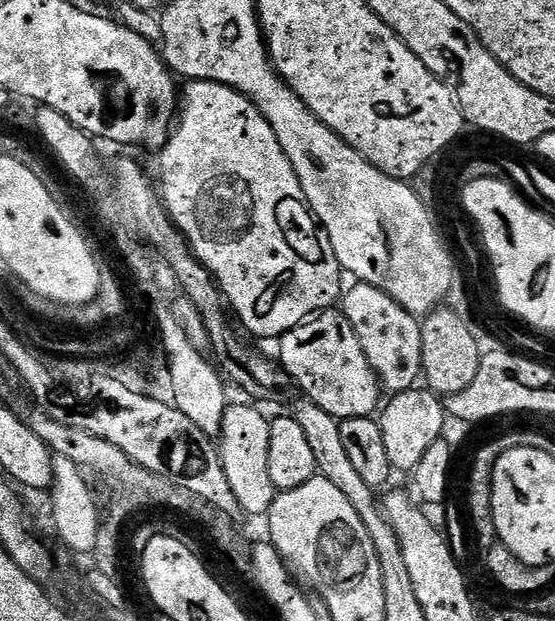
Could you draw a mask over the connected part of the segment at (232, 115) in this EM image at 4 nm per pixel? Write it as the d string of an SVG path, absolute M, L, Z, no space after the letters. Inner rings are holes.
M192 81L181 89L181 104L177 109L177 120L171 130L171 136L167 144L158 150L159 157L159 185L161 201L167 210L167 216L171 218L171 224L179 230L184 241L187 242L195 259L202 263L211 276L215 279L218 292L231 304L233 312L239 316L239 321L251 333L259 337L272 337L278 339L291 329L296 329L304 321L332 308L331 305L340 300L341 288L339 289L339 277L341 270L337 259L333 255L333 247L329 243L327 234L319 228L318 221L311 215L306 201L303 200L301 183L293 171L293 163L281 151L281 143L277 143L277 135L273 135L273 127L261 115L261 111L243 93L231 89L228 85L222 85L216 81Z

